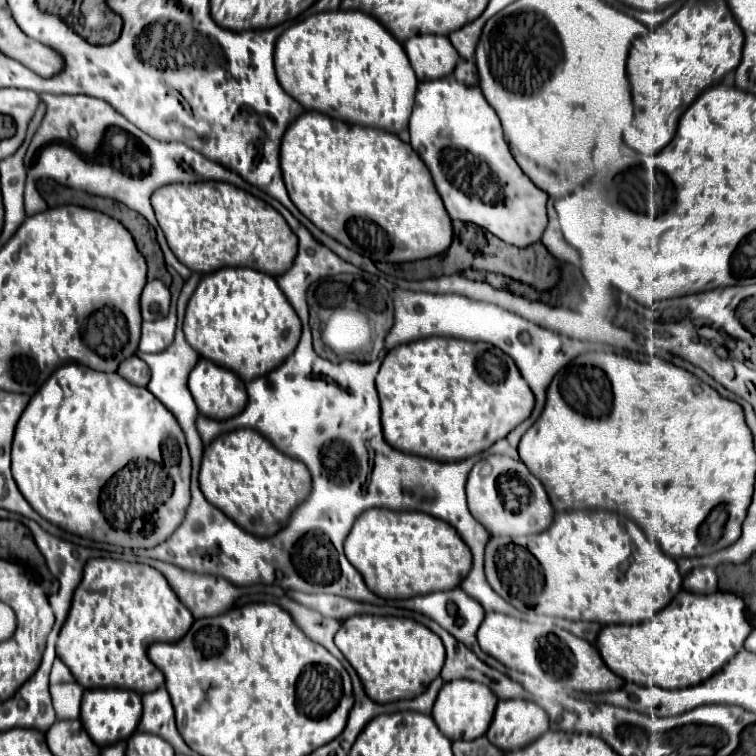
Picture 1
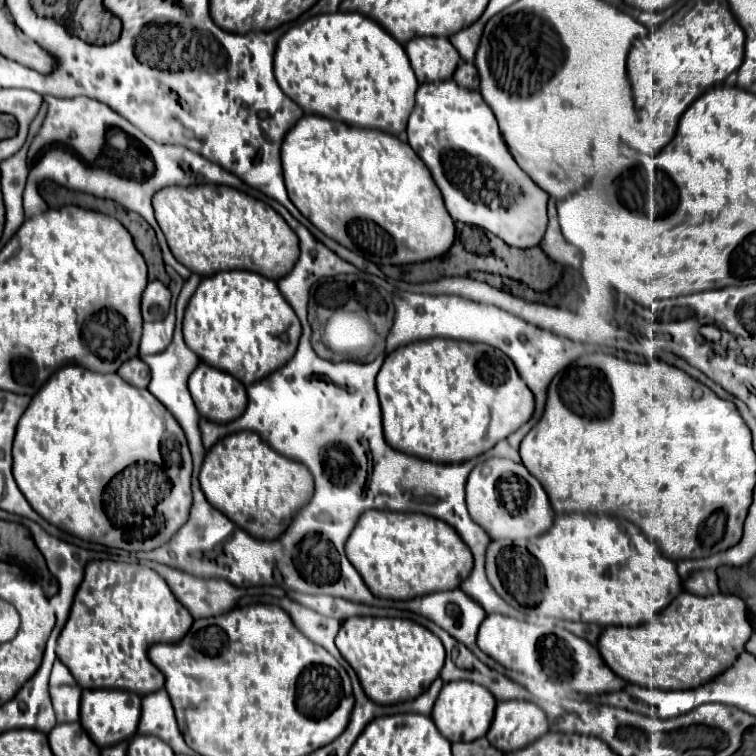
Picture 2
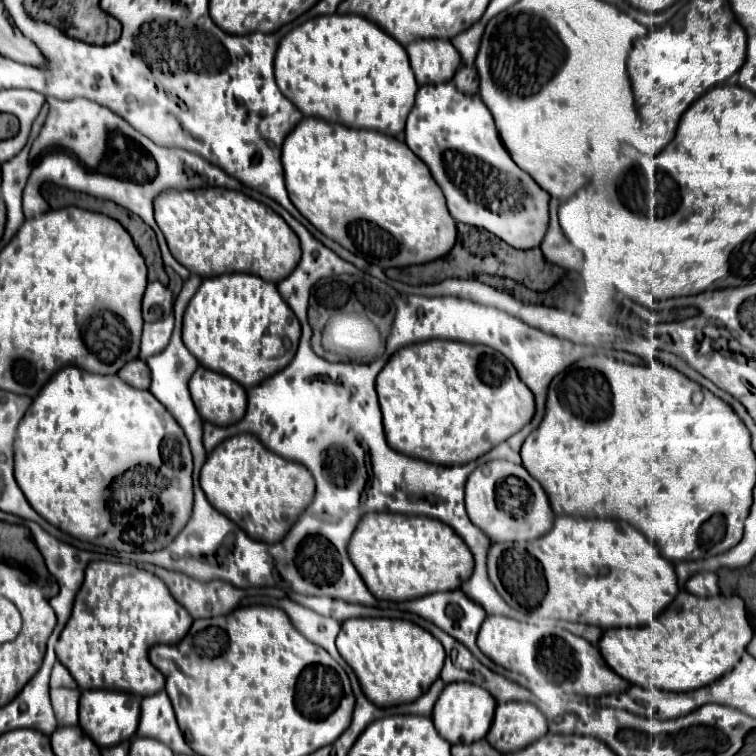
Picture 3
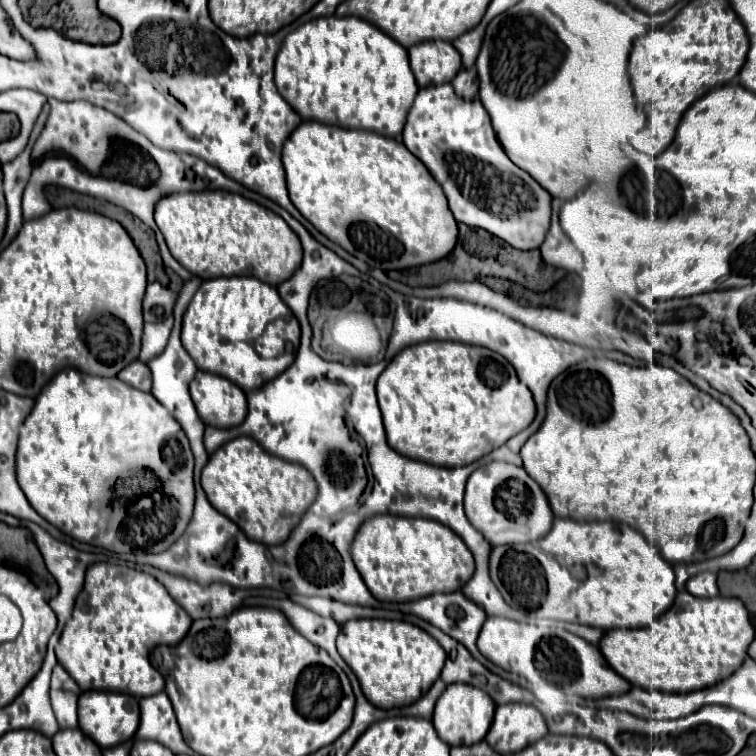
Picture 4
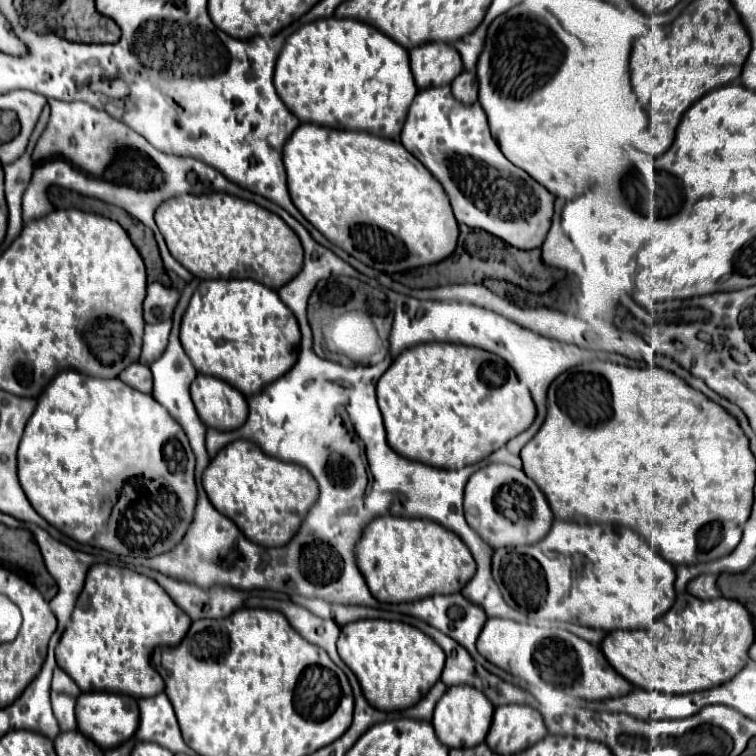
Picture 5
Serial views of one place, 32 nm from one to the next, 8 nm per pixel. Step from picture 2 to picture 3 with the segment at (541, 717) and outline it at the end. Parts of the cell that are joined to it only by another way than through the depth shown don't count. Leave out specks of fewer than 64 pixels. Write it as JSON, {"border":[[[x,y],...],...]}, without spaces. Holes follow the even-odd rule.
{"border":[[[506,702],[496,708],[486,740],[502,754],[516,752],[548,732],[546,718],[534,704]]]}

